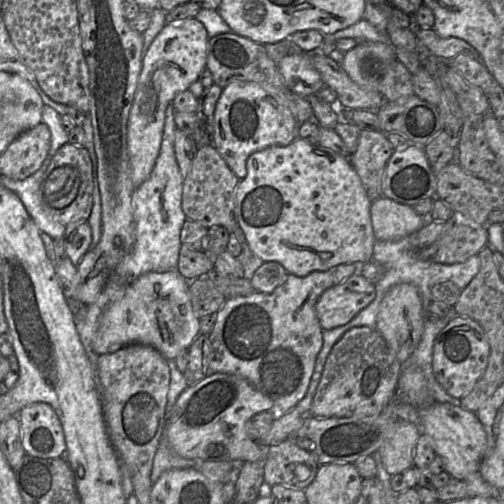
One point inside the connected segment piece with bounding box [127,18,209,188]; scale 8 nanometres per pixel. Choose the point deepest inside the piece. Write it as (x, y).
(174, 60)

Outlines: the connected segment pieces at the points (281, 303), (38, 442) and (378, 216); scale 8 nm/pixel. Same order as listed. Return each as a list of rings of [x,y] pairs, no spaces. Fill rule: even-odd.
[[[315,271],[305,277],[288,274],[286,280],[272,293],[253,292],[245,296],[228,298],[216,313],[216,322],[212,331],[208,334],[210,342],[210,373],[227,373],[239,376],[248,381],[254,388],[268,396],[274,402],[273,412],[285,413],[296,407],[297,403],[305,396],[314,372],[317,356],[323,345],[323,329],[315,311],[315,305],[319,297],[329,288],[334,286],[332,271]]]
[[[45,402],[25,406],[18,414],[21,442],[26,454],[52,459],[65,455],[62,424],[54,409]]]
[[[384,196],[372,201],[371,221],[376,240],[398,240],[417,232],[429,218],[419,215],[413,207]]]

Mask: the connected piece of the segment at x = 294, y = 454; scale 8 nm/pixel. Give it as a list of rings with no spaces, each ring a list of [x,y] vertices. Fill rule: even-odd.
[[[286,439],[267,447],[264,482],[304,490],[314,480],[319,466],[314,454]]]

